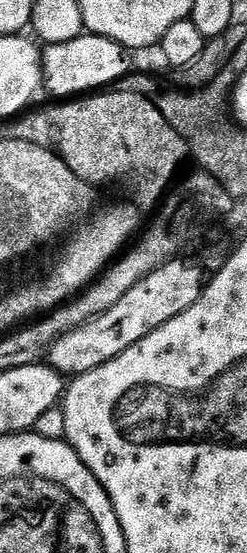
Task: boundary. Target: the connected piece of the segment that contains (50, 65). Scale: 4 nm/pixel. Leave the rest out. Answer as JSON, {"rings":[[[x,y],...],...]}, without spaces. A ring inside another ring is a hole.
{"rings":[[[83,32],[76,40],[46,46],[40,55],[45,93],[55,94],[55,99],[58,100],[69,100],[87,92],[98,92],[103,88],[113,87],[118,78],[128,73],[127,51],[118,42],[99,34]]]}

